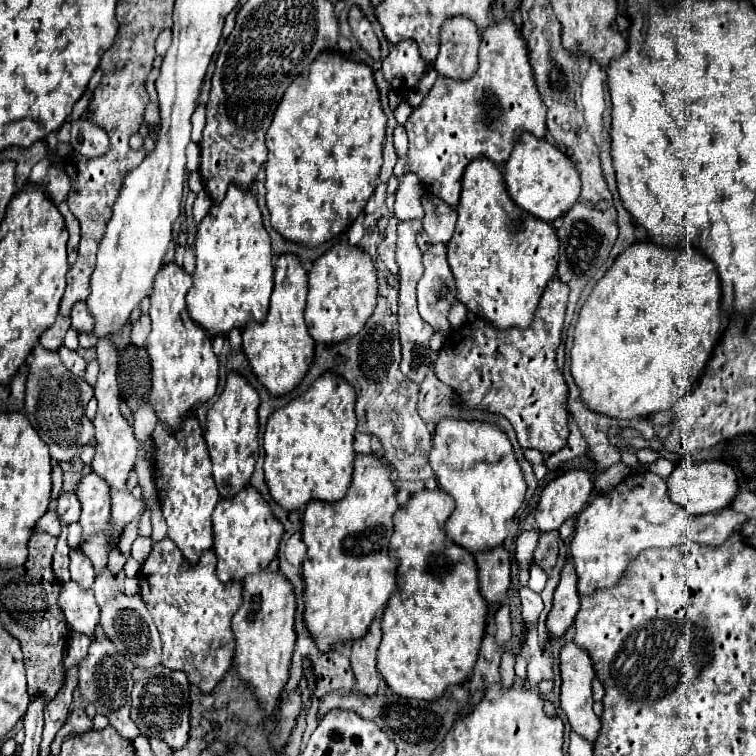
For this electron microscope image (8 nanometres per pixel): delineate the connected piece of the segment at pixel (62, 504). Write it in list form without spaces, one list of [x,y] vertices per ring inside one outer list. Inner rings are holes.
[[[62,492],[58,496],[58,500],[56,500],[56,514],[58,514],[62,524],[78,522],[78,518],[80,518],[80,502],[78,502],[76,494]]]

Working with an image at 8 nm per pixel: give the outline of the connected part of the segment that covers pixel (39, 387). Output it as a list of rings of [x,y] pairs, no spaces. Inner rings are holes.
[[[36,346],[28,356],[28,382],[26,382],[26,414],[38,436],[48,444],[50,456],[56,462],[72,460],[92,440],[94,426],[86,418],[86,406],[94,396],[92,386],[86,380],[74,376],[64,368],[56,352],[48,352]]]

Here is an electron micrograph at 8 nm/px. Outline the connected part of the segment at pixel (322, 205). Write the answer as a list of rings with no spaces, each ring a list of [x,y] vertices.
[[[338,50],[320,52],[316,62],[308,66],[308,74],[302,74],[292,86],[288,86],[266,132],[266,204],[274,230],[286,240],[306,246],[324,244],[348,230],[376,188],[376,178],[382,166],[386,122],[388,118],[380,104],[380,92],[372,68],[364,62],[342,58]]]

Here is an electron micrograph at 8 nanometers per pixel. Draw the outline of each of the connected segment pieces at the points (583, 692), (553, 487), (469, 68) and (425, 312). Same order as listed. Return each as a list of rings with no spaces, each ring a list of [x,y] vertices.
[[[568,642],[562,652],[560,652],[560,674],[562,674],[562,690],[560,690],[560,706],[566,712],[566,718],[572,726],[574,732],[582,734],[584,738],[588,738],[592,744],[598,736],[600,730],[600,720],[598,716],[592,712],[592,678],[594,678],[594,668],[592,668],[592,660],[588,658],[588,652],[584,652],[584,648],[576,646],[574,642]]]
[[[570,470],[550,480],[540,494],[536,524],[542,532],[558,530],[562,522],[584,510],[594,490],[592,474],[586,470]]]
[[[446,18],[440,30],[440,54],[434,60],[438,74],[466,80],[478,66],[480,32],[470,18]]]
[[[432,244],[424,252],[424,276],[418,282],[418,310],[420,316],[444,336],[450,334],[448,312],[458,302],[456,284],[448,266],[446,246]]]

